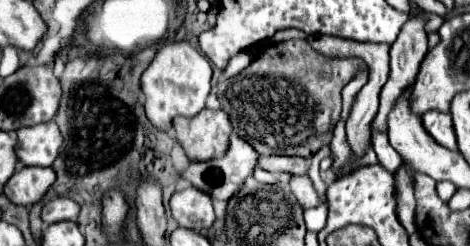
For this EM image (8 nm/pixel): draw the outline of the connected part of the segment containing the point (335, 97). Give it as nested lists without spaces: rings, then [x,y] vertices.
[[[288,40],[272,44],[266,52],[250,62],[240,74],[218,82],[218,100],[222,110],[230,116],[234,132],[248,142],[264,142],[268,146],[284,146],[286,152],[314,156],[322,146],[330,144],[332,130],[340,120],[342,98],[340,92],[346,82],[364,66],[360,58],[328,58],[316,52],[306,40]]]

